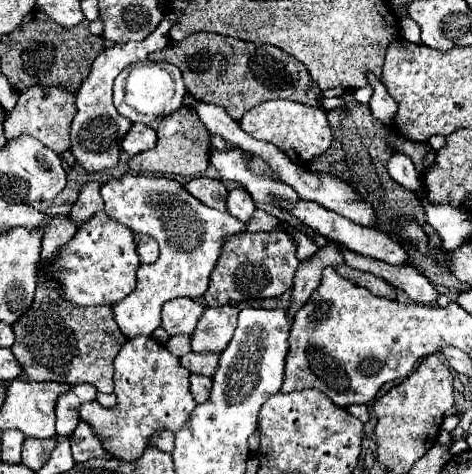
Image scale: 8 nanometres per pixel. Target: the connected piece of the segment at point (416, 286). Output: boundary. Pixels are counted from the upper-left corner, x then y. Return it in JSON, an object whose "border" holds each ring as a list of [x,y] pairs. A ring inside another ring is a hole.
{"border":[[[341,248],[343,256],[345,256],[345,264],[363,272],[371,272],[383,280],[387,280],[391,286],[405,290],[405,294],[419,304],[429,304],[433,306],[439,292],[433,284],[429,284],[429,280],[419,274],[413,266],[393,266],[375,258],[365,258],[361,254],[353,254],[345,248]]]}

